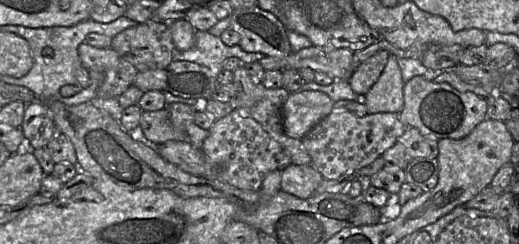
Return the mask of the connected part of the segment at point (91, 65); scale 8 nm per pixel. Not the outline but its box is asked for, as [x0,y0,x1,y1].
[78,42,137,103]

